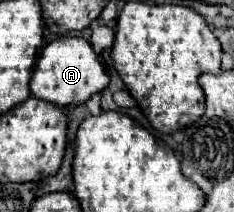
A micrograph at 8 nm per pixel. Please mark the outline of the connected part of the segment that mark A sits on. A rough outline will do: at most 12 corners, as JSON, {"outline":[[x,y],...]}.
{"outline":[[89,40],[47,44],[31,94],[57,106],[87,102],[109,76]]}

